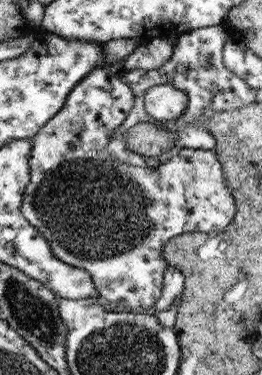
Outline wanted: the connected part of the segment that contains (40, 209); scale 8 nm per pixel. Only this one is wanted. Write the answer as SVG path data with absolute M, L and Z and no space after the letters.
M96 67L92 69L76 87L70 91L66 99L65 106L49 120L31 140L34 144L34 160L29 160L30 168L34 168L34 180L29 180L30 188L26 188L26 204L21 205L21 211L26 212L26 216L30 216L30 224L34 224L34 228L42 228L42 235L46 236L46 240L50 240L50 248L54 248L53 256L58 256L58 260L66 260L66 264L73 265L76 268L85 269L93 277L94 284L97 285L97 291L100 297L106 298L108 302L113 302L123 309L129 311L141 311L149 309L155 304L164 291L164 276L168 270L166 259L164 256L165 244L171 239L176 238L185 233L211 233L221 231L229 226L232 218L235 218L236 204L224 178L224 166L217 159L214 150L202 150L193 148L184 148L178 152L169 162L162 164L160 167L142 168L140 166L130 166L124 164L120 160L116 160L114 156L110 156L106 152L106 145L110 141L110 135L123 124L124 119L128 116L128 112L134 106L134 95L130 85L124 80L124 75L111 73L109 67Z

